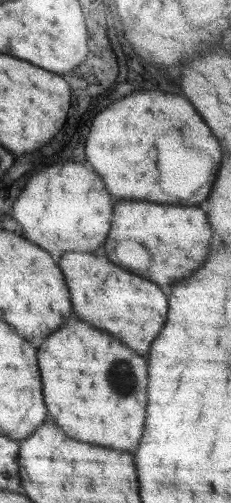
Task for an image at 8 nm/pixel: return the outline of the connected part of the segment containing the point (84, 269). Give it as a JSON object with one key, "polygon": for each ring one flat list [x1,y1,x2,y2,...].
{"polygon":[[65,253,59,261,59,269,69,289,73,313,81,321,109,333,137,355,149,351,149,345,157,337,167,315,167,299,157,285,117,269,105,257,89,253]]}

